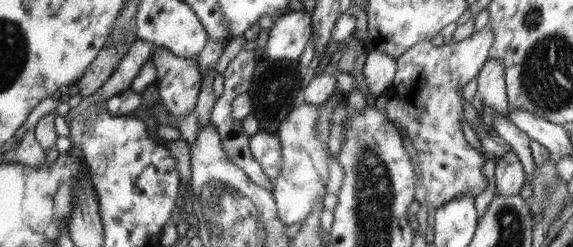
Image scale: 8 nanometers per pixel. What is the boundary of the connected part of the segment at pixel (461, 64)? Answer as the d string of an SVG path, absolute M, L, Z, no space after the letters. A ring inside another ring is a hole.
M491 25L474 30L463 41L433 46L431 39L407 50L397 62L397 72L387 93L386 116L407 131L417 151L417 161L423 178L416 184L415 199L441 207L461 194L479 195L487 186L481 167L484 159L479 150L471 147L459 122L463 104L459 90L479 75L483 64L489 59L490 47L495 34Z

